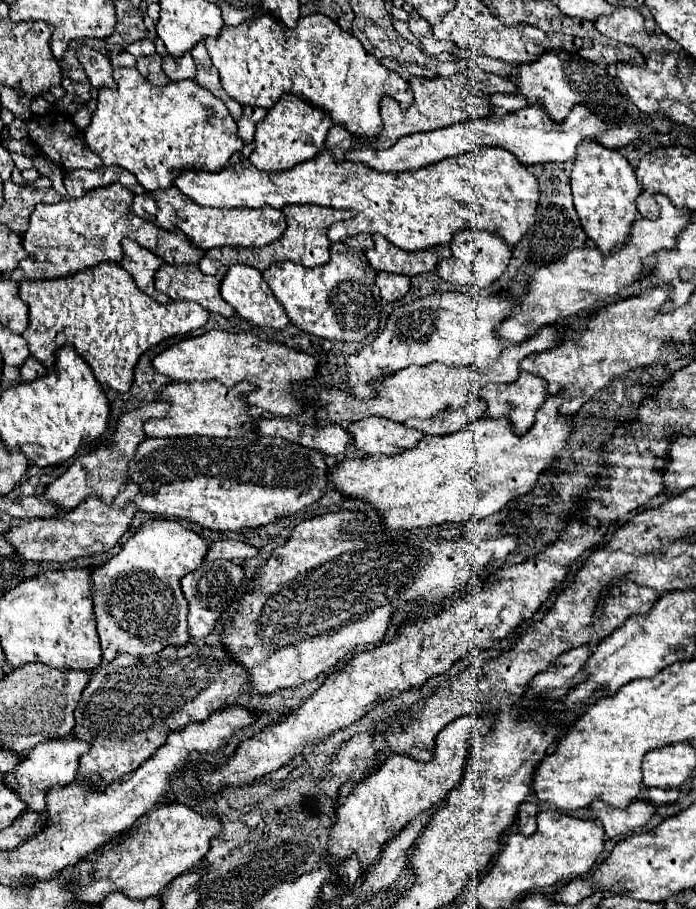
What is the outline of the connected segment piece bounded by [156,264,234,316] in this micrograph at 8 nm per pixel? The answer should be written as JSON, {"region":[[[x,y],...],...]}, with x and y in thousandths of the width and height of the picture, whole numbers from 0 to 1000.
{"region":[[[233,290],[224,299],[224,317],[244,330],[276,330],[299,343],[333,348],[336,341],[316,326],[316,310],[325,297],[319,293],[307,304],[296,304],[282,290]]]}

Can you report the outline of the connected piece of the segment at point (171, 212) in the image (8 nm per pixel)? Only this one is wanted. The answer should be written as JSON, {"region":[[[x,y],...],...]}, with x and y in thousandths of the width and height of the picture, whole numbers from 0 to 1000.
{"region":[[[250,205],[241,209],[221,209],[213,213],[213,218],[221,220],[221,231],[213,233],[207,231],[207,213],[193,216],[190,231],[195,238],[204,238],[207,242],[221,244],[224,249],[236,253],[261,253],[273,268],[279,268],[287,275],[302,275],[310,271],[353,271],[353,273],[374,273],[382,271],[394,264],[399,264],[408,253],[411,244],[402,231],[394,229],[374,229],[374,231],[359,231],[359,229],[339,229],[339,231],[313,231],[313,229],[296,229],[282,224],[279,220],[267,220],[261,211]]]}

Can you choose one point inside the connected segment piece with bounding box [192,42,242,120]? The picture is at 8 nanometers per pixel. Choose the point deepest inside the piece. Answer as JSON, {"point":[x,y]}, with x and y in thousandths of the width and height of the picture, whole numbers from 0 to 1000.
{"point":[297,83]}

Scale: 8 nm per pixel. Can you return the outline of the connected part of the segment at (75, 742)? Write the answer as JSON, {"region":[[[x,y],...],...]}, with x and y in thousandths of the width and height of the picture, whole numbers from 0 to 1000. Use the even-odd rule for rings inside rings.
{"region":[[[106,810],[66,814],[66,818],[55,818],[43,825],[43,829],[34,834],[34,838],[9,856],[9,862],[14,862],[20,869],[26,869],[26,873],[32,876],[32,880],[37,882],[37,887],[43,891],[63,893],[66,891],[66,876],[69,876],[72,865],[78,865],[78,862],[86,862],[86,865],[103,862],[109,858],[115,832],[124,829],[129,823],[132,823],[129,816],[118,816]]]}

